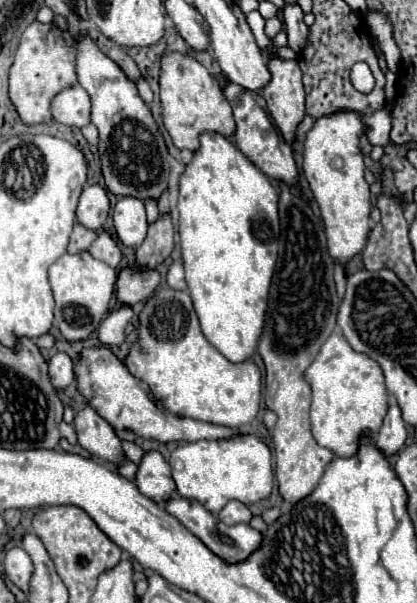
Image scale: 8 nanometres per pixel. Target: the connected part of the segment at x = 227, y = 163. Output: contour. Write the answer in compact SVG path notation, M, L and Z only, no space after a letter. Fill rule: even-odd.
M203 133L201 135L201 147L199 147L199 151L195 151L193 161L185 167L185 171L181 175L181 181L179 181L179 203L177 203L179 219L177 232L179 232L180 249L181 255L183 255L183 263L185 263L185 277L187 277L189 293L191 293L191 299L193 299L193 305L195 305L195 311L197 311L197 317L199 317L199 323L201 323L201 329L203 329L203 335L231 363L243 363L249 357L253 357L253 353L257 351L257 345L259 345L259 337L263 335L263 321L265 321L265 311L267 311L269 285L271 285L271 277L273 277L275 261L277 261L277 239L279 239L277 199L279 199L277 187L229 139L225 139L223 135L217 135L217 133Z

